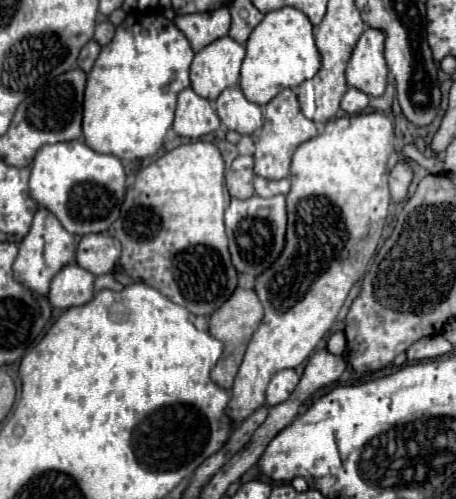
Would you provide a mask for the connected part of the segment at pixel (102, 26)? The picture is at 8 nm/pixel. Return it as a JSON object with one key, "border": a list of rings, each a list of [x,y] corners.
{"border":[[[104,21],[104,23],[98,23],[96,25],[96,33],[94,33],[94,39],[100,43],[100,45],[106,45],[112,37],[114,37],[114,31],[116,27],[110,23],[110,21]]]}

